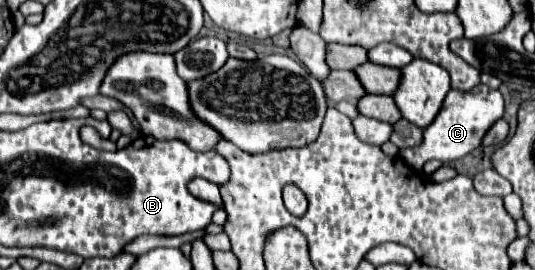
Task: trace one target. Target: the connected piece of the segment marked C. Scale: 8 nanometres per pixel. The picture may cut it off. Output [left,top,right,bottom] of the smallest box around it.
[400,85,504,171]

